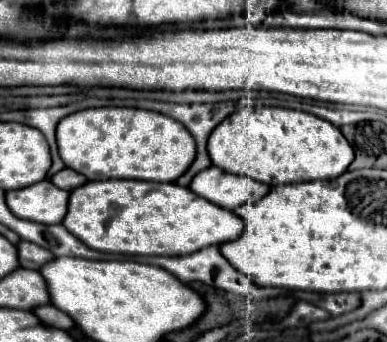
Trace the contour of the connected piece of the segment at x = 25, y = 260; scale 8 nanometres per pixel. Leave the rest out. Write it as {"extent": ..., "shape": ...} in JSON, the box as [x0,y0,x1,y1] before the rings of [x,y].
{"extent":[16,240,52,270],"shape":[[[20,240],[16,248],[18,248],[18,260],[20,260],[20,266],[22,266],[22,268],[40,270],[42,264],[46,264],[46,262],[52,260],[50,250],[40,248],[38,244],[32,244],[32,242]]]}

